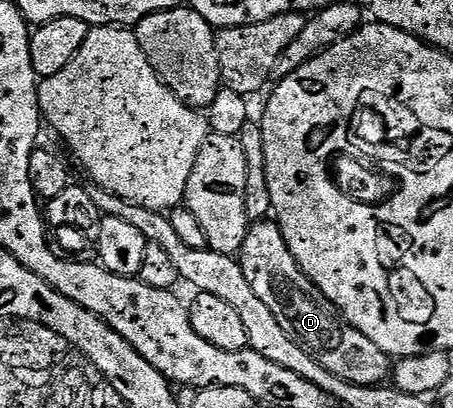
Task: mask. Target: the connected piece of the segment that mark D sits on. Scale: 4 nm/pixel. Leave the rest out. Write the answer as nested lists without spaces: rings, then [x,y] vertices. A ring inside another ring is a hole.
[[[273,219],[256,220],[251,223],[242,242],[242,251],[238,253],[236,259],[242,265],[244,278],[248,278],[248,286],[252,286],[256,298],[260,298],[260,302],[264,302],[264,306],[268,306],[268,310],[272,310],[272,314],[276,317],[278,325],[283,328],[284,334],[288,334],[288,338],[292,338],[292,342],[296,342],[296,346],[300,346],[300,350],[304,350],[304,354],[308,354],[308,358],[320,362],[320,366],[324,366],[324,370],[328,370],[328,374],[336,374],[336,378],[343,379],[346,383],[358,384],[361,387],[381,385],[385,381],[382,379],[385,376],[387,379],[391,375],[391,357],[382,352],[380,346],[376,346],[376,342],[372,342],[364,334],[360,334],[344,323],[334,303],[304,274],[304,270],[296,262],[296,258],[288,246],[281,228]]]

